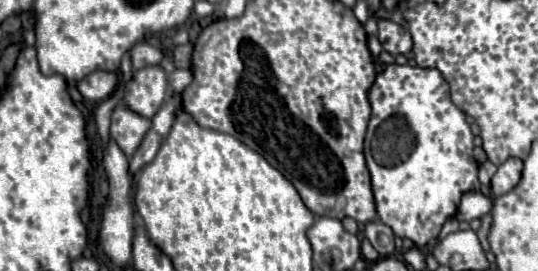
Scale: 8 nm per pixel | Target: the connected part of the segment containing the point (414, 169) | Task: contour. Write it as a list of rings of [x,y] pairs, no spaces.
[[[388,65],[370,89],[372,117],[366,131],[366,163],[372,177],[378,219],[388,225],[394,235],[408,237],[418,247],[434,241],[446,219],[454,217],[464,191],[480,189],[478,165],[472,159],[474,135],[462,109],[450,99],[450,87],[438,69],[420,69],[410,65]]]

